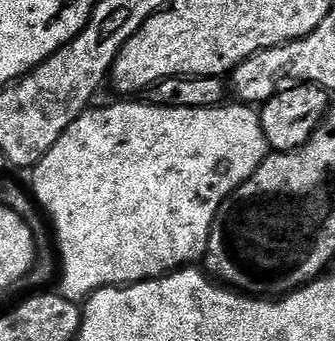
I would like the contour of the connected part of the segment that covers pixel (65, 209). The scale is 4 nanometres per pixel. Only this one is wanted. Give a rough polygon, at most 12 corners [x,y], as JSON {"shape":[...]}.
{"shape":[[250,106],[87,109],[33,167],[60,293],[198,264]]}

